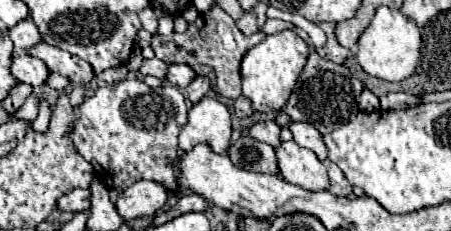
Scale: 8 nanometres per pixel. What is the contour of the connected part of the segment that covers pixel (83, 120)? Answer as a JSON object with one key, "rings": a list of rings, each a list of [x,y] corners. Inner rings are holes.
{"rings":[[[131,77],[111,87],[97,89],[93,97],[87,97],[73,111],[77,115],[77,121],[69,131],[69,139],[73,141],[77,153],[97,169],[97,175],[103,179],[109,179],[109,189],[123,193],[135,181],[147,179],[147,181],[161,183],[173,193],[177,191],[177,175],[179,175],[179,169],[175,167],[175,161],[179,155],[177,129],[187,121],[187,105],[177,87],[163,85],[155,91],[147,87],[143,81]]]}

